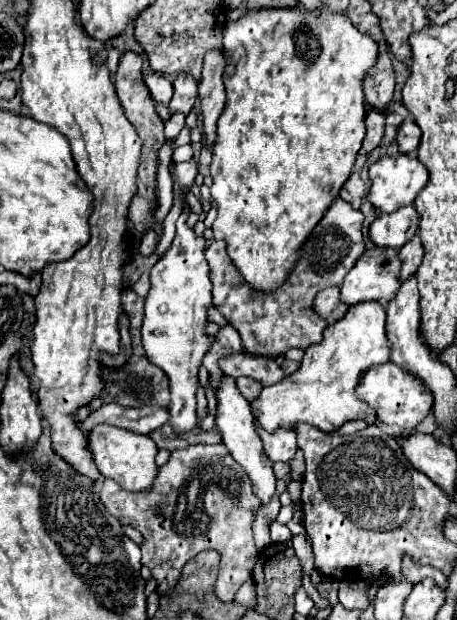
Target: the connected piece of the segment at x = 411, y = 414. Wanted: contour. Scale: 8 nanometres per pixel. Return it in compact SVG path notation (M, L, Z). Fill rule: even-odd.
M390 361L382 365L374 365L374 369L368 369L356 393L358 393L358 399L366 401L376 411L376 417L382 423L400 427L404 431L412 431L432 409L432 393L424 387L424 383Z

